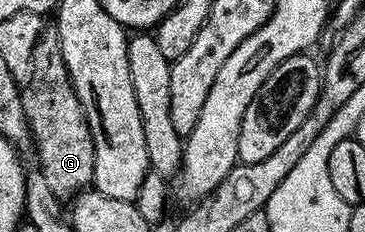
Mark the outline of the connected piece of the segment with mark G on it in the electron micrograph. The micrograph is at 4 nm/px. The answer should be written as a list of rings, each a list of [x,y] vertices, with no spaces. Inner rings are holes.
[[[44,29],[43,34],[37,40],[33,48],[33,60],[31,61],[31,79],[22,87],[22,99],[25,120],[31,130],[33,153],[39,157],[37,169],[44,174],[45,181],[54,196],[60,200],[74,199],[75,195],[88,189],[94,183],[93,168],[95,157],[93,156],[93,140],[85,120],[85,112],[77,100],[77,94],[73,92],[71,78],[65,68],[65,56],[61,56],[61,44],[58,33],[54,29]]]

